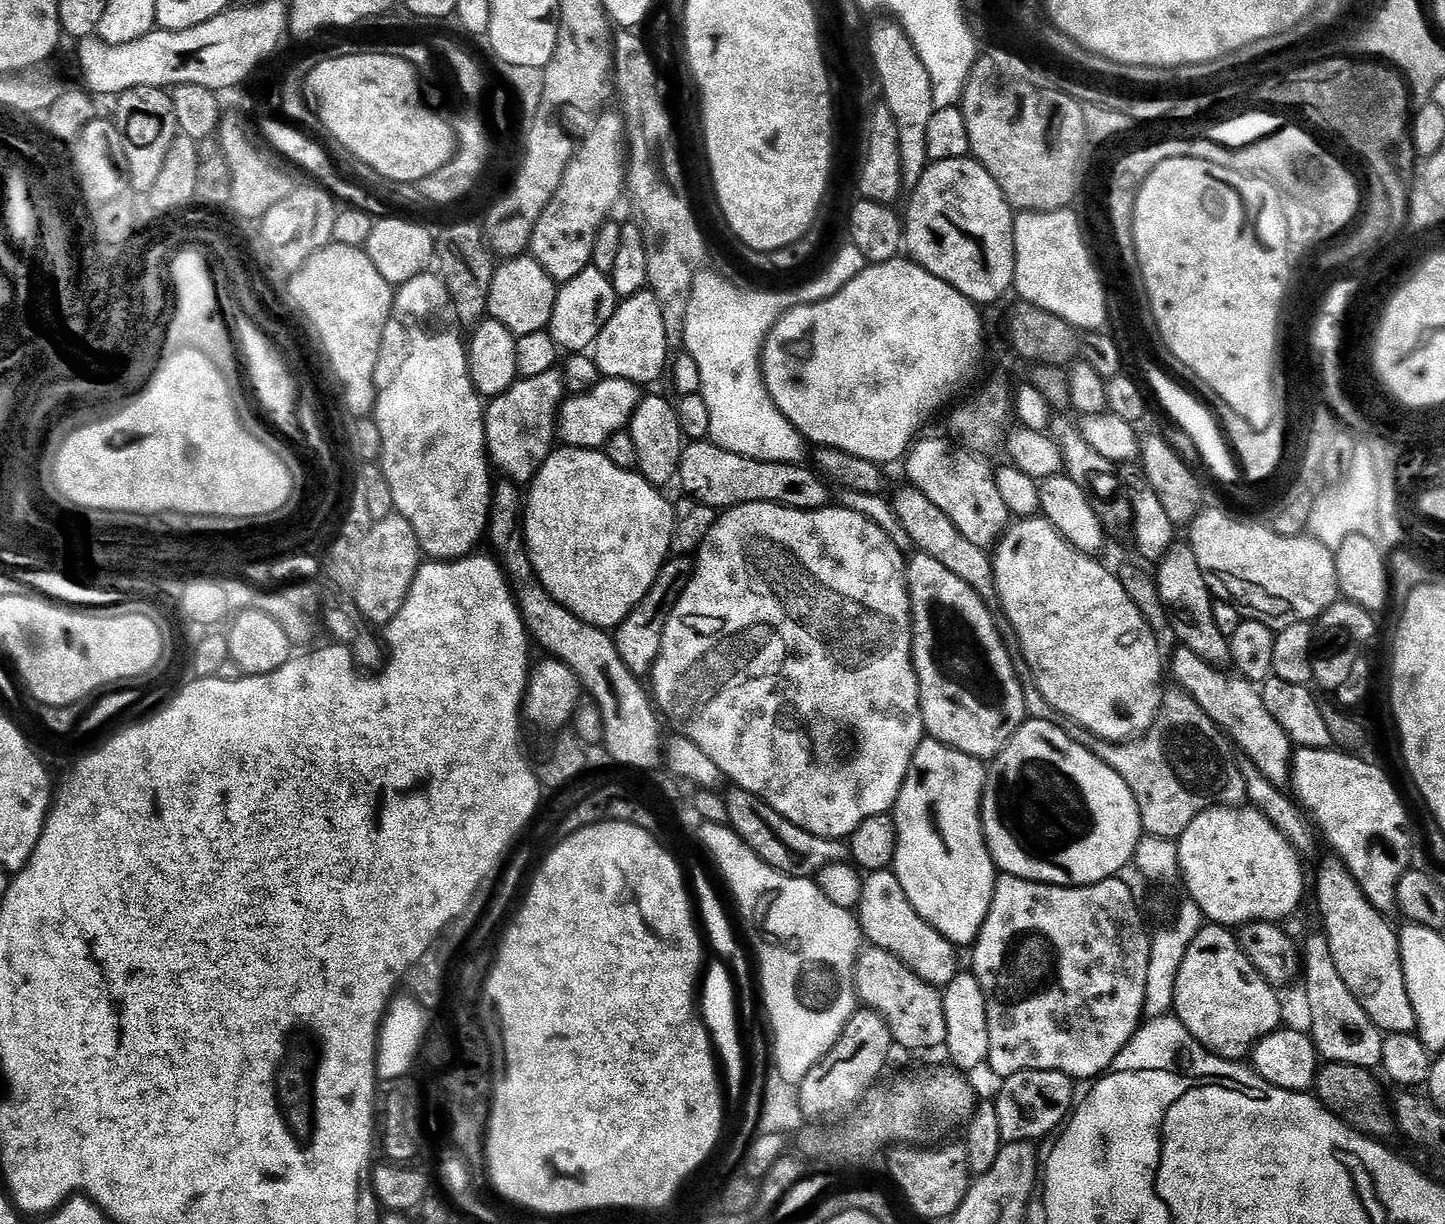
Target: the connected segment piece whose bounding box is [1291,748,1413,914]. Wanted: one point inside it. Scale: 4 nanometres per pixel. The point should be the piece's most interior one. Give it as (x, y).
(1361, 813)

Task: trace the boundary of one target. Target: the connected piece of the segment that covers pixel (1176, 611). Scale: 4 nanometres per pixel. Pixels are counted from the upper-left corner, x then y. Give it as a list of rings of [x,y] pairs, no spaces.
[[[1173,545],[1157,568],[1159,568],[1156,570],[1159,594],[1163,604],[1168,608],[1177,641],[1208,665],[1214,665],[1221,670],[1229,667],[1232,664],[1229,637],[1218,629],[1213,610],[1215,599],[1208,588],[1197,555],[1194,554],[1191,545]]]

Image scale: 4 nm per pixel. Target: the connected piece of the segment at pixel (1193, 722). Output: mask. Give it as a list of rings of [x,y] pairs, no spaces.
[[[1034,686],[1024,689],[1024,697],[1028,699],[1028,715],[1034,720],[1045,720],[1051,724],[1057,724],[1059,728],[1071,736],[1074,742],[1078,742],[1083,748],[1088,748],[1102,762],[1106,762],[1114,769],[1130,786],[1130,790],[1136,799],[1136,805],[1140,811],[1140,827],[1149,836],[1166,838],[1179,841],[1180,836],[1207,808],[1223,806],[1235,808],[1247,801],[1246,782],[1242,778],[1240,761],[1237,749],[1224,729],[1214,723],[1208,715],[1194,702],[1194,698],[1183,690],[1169,691],[1164,698],[1164,704],[1156,716],[1154,723],[1143,733],[1142,738],[1133,739],[1131,742],[1113,742],[1103,740],[1088,732],[1080,724],[1075,724],[1070,718],[1066,718],[1054,706],[1046,702],[1046,698]]]

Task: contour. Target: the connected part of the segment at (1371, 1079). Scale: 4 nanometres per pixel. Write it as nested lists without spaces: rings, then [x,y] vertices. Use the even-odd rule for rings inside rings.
[[[1344,1062],[1325,1063],[1316,1074],[1314,1095],[1320,1103],[1334,1113],[1336,1117],[1349,1124],[1355,1132],[1381,1142],[1391,1141],[1392,1135],[1397,1135],[1398,1125],[1393,1101],[1388,1100],[1382,1085],[1376,1081],[1377,1073],[1371,1068],[1347,1065]]]

